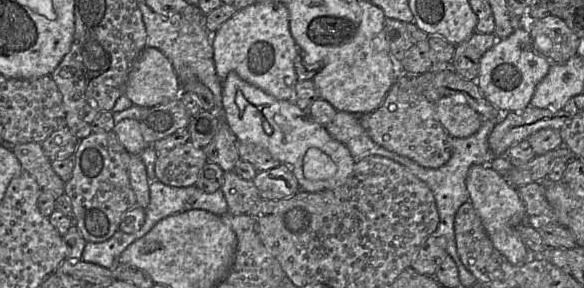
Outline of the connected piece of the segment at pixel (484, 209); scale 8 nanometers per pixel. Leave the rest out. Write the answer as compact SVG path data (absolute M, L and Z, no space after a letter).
M473 165L468 171L466 178L466 188L469 193L469 202L473 205L478 213L482 224L492 241L494 247L513 265L522 265L530 259L530 253L523 244L521 238L517 233L517 226L524 223L526 218L526 211L524 204L517 192L517 187L509 184L506 179L498 172L490 167L482 165Z

